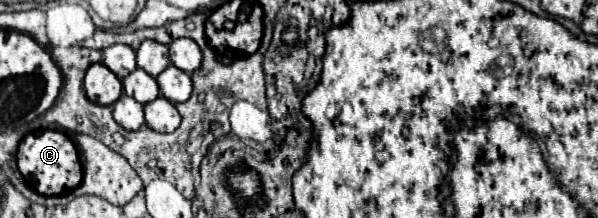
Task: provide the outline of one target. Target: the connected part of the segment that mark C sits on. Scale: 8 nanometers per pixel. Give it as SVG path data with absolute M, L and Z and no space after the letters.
M44 130L28 134L18 148L18 170L24 176L24 182L44 194L44 196L62 196L72 192L82 180L82 164L74 142L58 130Z

